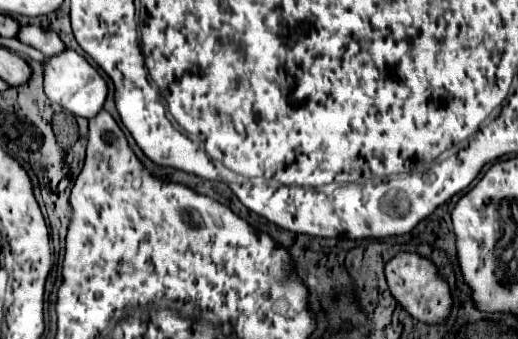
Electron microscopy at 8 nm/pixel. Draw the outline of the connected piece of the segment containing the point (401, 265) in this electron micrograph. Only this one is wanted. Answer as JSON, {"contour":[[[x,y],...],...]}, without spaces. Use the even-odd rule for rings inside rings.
{"contour":[[[399,253],[385,265],[385,275],[387,275],[387,283],[389,283],[389,289],[391,289],[393,297],[415,319],[419,319],[423,323],[441,323],[441,321],[447,319],[449,309],[453,305],[449,285],[437,273],[435,265],[429,259],[425,259],[417,253]]]}

